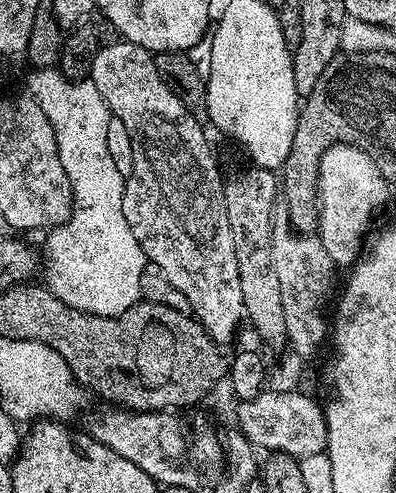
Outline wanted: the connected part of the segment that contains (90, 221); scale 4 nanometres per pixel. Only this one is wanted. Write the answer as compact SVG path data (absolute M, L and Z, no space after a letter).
M55 67L32 68L29 73L27 95L42 106L42 114L46 114L46 118L50 118L50 126L54 126L58 158L62 158L62 170L66 170L66 178L70 178L72 187L72 216L67 224L47 233L44 252L42 248L43 259L44 256L48 259L48 265L42 268L42 272L48 275L46 287L74 310L95 316L117 316L130 310L130 306L141 303L140 283L144 280L146 261L142 246L138 246L138 238L134 238L134 230L130 230L130 222L126 222L126 214L122 214L126 178L118 166L114 166L114 158L110 158L106 143L106 130L112 113L108 111L102 94L98 94L98 86L94 86L90 78L71 80Z

